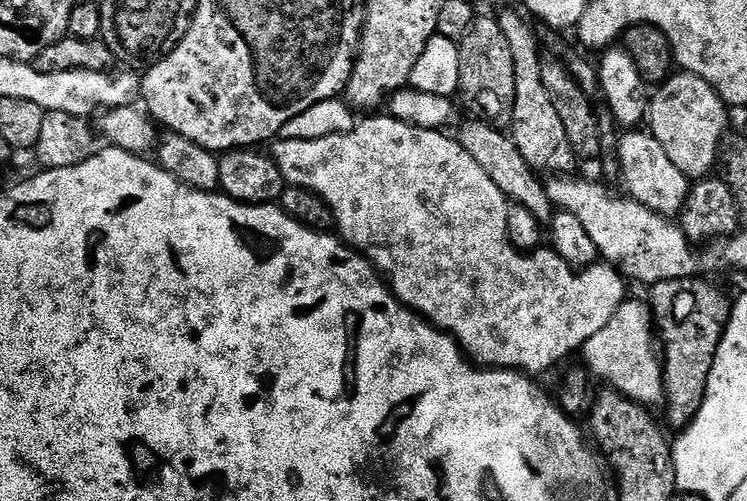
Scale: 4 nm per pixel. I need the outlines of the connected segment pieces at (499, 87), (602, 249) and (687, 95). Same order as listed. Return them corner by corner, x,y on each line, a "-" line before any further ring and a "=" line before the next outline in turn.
477,15
465,36
459,40
458,47
461,64
458,96
464,99
465,106
472,111
469,113
493,126
511,125
514,110
514,57
510,55
510,46
506,43
506,34
502,34
499,19
495,15
=
560,174
547,181
548,197
553,209
569,212
574,214
574,218
580,219
582,226
589,232
597,253
625,277
633,276
634,279
641,280
644,286
651,286
670,278
686,278
699,273
700,260
692,249
695,248
693,241
680,229
679,223
673,222
669,217
659,216
654,210
642,206
627,195
615,196
610,189
603,188
592,180
571,180
572,178
571,175
=
680,70
669,75
668,79
651,93
648,101
646,124
650,129
650,135
659,142
662,150
666,150
670,162
674,162
674,166
678,166
678,170
682,170
684,176
704,178
711,173
708,171
715,164
717,167
718,161
721,159
722,145
725,143
725,141
723,142
724,131
728,128
727,111
729,112
729,109
726,107
724,99
714,91
710,84
692,72

